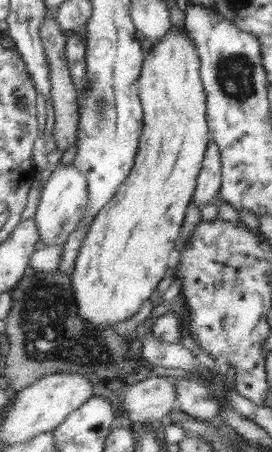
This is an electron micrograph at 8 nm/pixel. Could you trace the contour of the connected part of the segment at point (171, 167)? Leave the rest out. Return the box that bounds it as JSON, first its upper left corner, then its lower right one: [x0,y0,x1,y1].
[70,28,212,329]

